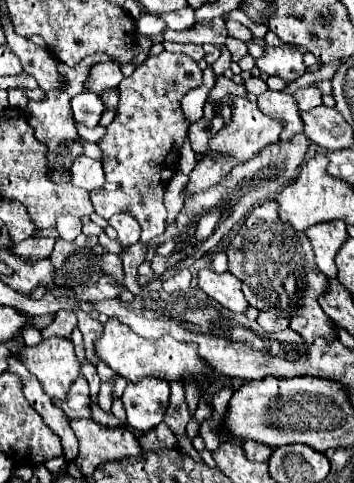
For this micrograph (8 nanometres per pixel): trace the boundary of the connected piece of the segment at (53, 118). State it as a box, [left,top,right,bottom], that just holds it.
[28,54,110,182]

